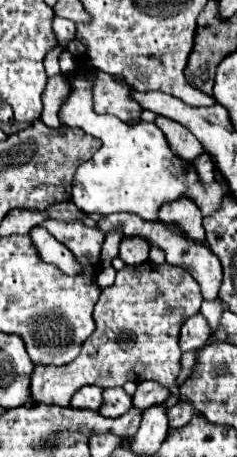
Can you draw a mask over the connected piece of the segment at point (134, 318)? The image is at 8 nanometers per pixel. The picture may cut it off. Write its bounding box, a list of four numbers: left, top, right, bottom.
[29,262,203,407]

